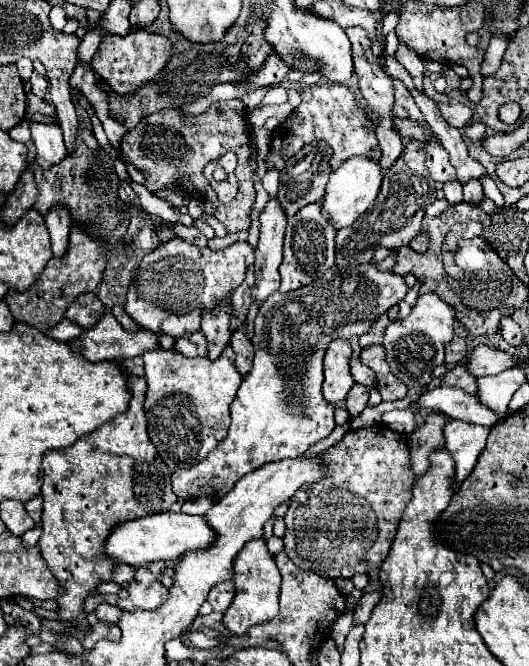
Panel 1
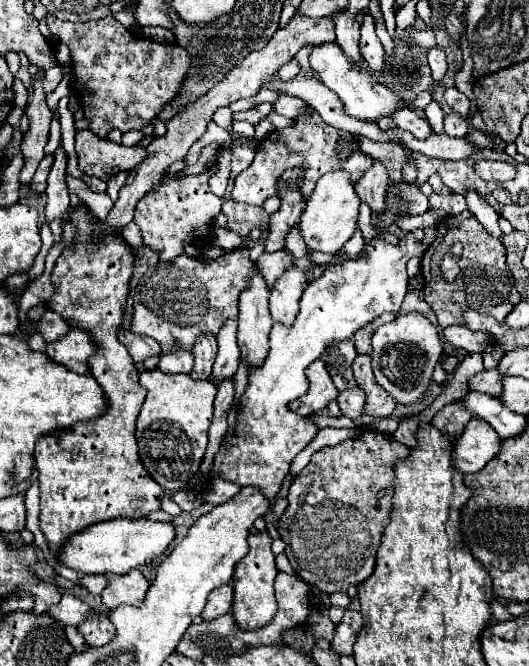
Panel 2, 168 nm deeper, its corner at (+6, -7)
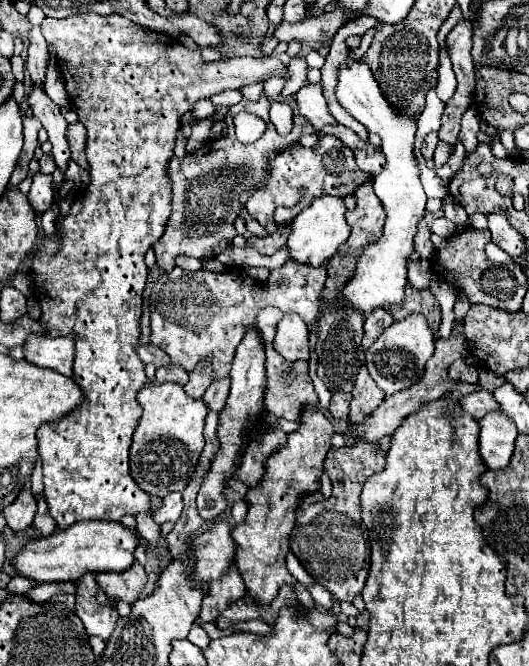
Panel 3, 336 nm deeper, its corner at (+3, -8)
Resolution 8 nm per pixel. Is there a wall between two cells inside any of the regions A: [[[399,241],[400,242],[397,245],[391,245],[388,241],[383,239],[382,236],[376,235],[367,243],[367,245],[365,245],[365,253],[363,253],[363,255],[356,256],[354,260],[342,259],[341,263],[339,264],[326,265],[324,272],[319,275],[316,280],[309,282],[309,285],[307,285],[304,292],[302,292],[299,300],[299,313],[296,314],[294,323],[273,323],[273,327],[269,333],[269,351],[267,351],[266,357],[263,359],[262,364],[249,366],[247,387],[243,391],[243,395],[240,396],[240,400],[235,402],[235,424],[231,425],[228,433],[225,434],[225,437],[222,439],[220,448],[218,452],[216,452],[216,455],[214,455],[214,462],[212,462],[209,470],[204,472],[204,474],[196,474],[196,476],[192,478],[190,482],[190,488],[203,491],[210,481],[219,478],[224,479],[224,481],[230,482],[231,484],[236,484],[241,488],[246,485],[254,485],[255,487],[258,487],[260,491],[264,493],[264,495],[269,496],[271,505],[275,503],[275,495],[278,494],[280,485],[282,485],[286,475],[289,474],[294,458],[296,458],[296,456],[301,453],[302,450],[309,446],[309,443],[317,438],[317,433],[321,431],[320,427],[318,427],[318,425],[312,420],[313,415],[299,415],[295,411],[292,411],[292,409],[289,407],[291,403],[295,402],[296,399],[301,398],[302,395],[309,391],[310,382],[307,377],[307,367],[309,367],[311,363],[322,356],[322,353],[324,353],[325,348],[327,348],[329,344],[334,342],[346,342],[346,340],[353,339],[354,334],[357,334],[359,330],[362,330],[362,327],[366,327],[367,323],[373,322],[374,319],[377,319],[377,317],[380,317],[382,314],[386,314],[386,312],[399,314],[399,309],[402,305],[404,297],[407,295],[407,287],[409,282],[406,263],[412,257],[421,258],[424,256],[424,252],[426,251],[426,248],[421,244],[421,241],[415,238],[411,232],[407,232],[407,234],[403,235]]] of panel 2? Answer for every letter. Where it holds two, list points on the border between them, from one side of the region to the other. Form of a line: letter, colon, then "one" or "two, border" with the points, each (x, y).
A: one

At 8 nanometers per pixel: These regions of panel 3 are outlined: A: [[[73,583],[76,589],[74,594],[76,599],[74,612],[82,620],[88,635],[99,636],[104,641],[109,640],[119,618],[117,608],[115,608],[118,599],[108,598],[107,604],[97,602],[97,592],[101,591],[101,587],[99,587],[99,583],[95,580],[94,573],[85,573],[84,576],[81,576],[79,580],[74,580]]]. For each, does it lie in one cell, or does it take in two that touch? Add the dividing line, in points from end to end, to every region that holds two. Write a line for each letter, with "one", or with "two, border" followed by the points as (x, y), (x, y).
A: one

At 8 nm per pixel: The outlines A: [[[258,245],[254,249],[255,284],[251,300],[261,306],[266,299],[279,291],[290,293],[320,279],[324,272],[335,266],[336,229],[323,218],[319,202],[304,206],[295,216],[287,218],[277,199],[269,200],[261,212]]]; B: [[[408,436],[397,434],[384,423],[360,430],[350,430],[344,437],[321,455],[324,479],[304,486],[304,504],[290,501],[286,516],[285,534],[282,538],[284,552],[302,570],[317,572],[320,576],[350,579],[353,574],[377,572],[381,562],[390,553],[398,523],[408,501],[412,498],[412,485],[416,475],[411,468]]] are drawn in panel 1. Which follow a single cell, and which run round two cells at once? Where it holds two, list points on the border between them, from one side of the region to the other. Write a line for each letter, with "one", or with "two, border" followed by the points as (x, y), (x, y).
A: two, border (287, 218), (283, 237), (282, 258), (278, 266), (280, 277), (279, 290)
B: one

